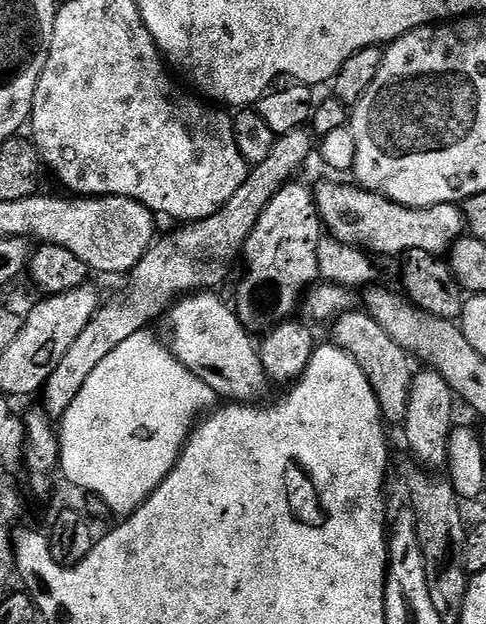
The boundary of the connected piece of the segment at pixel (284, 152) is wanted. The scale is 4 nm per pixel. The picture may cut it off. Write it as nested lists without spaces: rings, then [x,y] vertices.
[[[305,128],[291,133],[283,133],[272,147],[272,155],[264,159],[264,163],[253,166],[247,172],[244,183],[224,203],[220,211],[216,211],[208,219],[183,224],[171,237],[155,240],[128,274],[130,286],[115,301],[101,306],[94,318],[76,335],[76,343],[68,347],[64,359],[56,363],[52,375],[42,386],[41,412],[50,419],[60,419],[65,415],[72,399],[80,391],[80,387],[92,375],[105,357],[124,339],[143,332],[149,317],[165,310],[175,299],[181,299],[191,293],[210,291],[226,277],[226,268],[234,256],[243,252],[250,229],[256,225],[264,207],[281,191],[285,185],[291,184],[294,172],[310,157],[310,141],[312,137]]]

